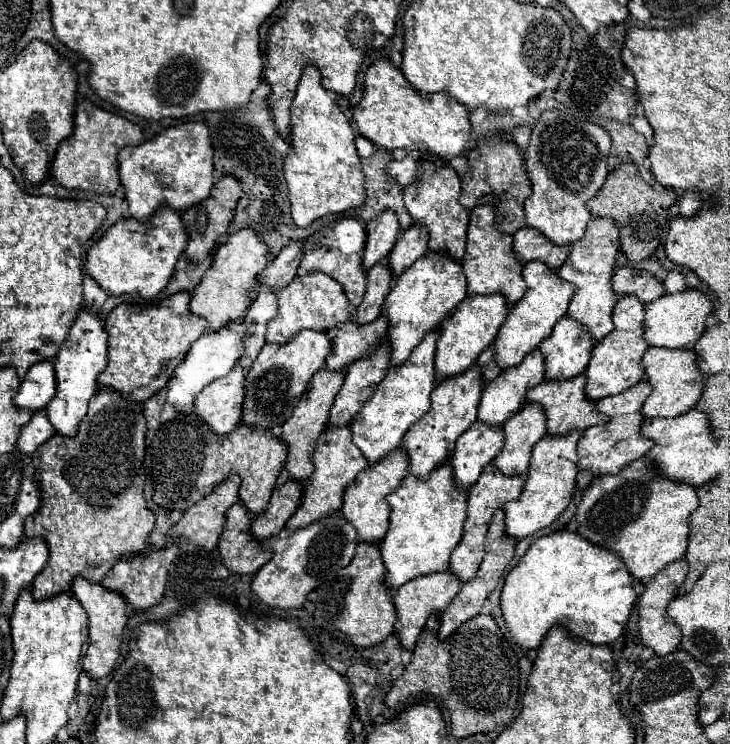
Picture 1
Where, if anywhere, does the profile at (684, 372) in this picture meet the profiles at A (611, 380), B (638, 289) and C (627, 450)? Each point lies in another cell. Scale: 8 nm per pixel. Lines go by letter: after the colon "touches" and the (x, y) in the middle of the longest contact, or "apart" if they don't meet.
A: touches (642, 362)
B: apart
C: touches (646, 397)

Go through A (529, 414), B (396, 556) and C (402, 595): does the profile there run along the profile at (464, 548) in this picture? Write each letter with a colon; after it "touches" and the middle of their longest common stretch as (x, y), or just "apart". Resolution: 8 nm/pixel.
A: touches (506, 473)
B: touches (462, 532)
C: touches (455, 575)

